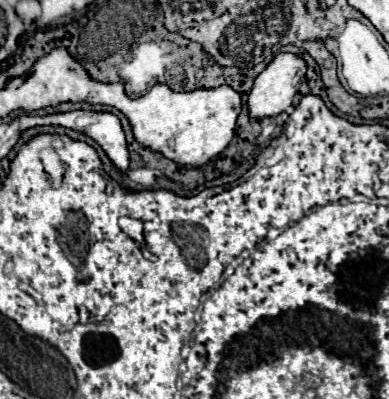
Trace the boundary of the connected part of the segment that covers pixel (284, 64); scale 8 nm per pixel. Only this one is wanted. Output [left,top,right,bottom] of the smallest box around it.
[248,52,306,118]

